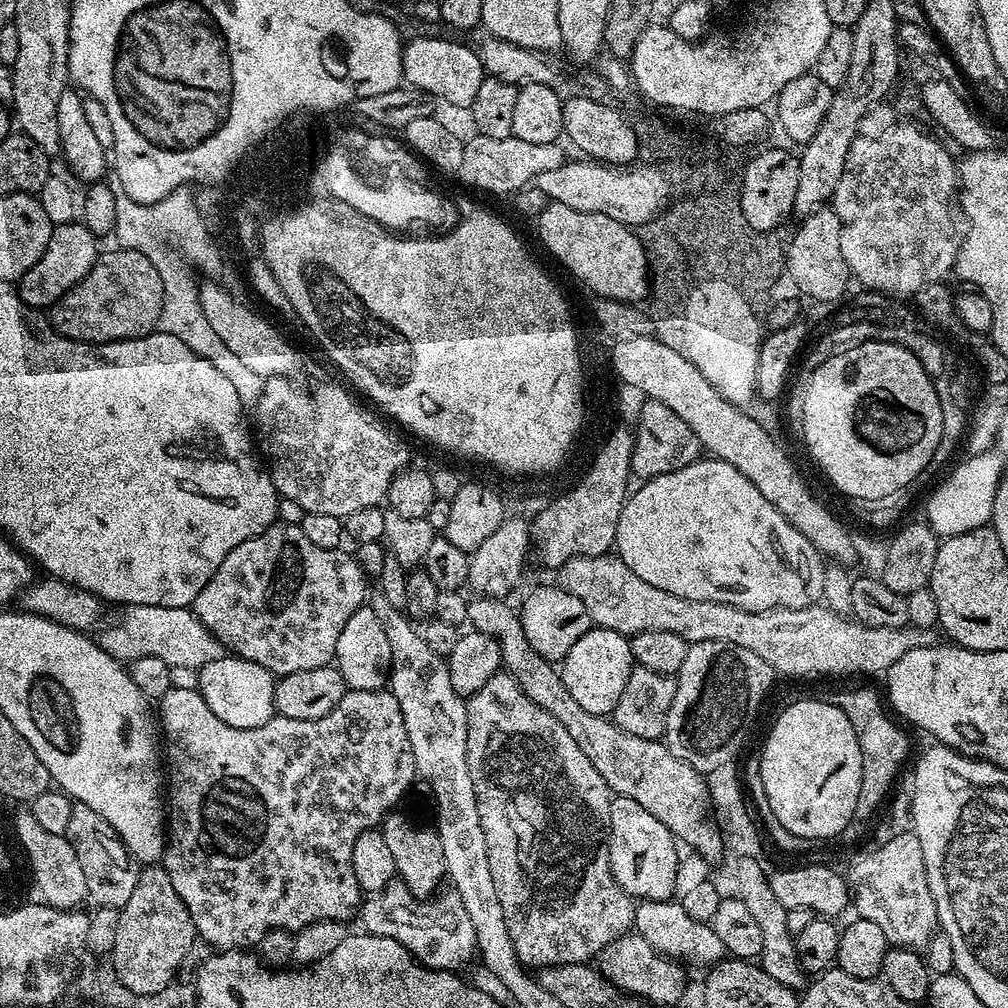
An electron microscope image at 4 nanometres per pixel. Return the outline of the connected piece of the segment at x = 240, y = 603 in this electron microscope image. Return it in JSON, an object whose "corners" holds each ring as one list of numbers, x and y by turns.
{"corners":[[279,522,271,524,262,534,242,542,242,546,234,546,234,550,230,550,230,554,226,554,226,558,222,558,222,566,218,566,218,570,214,570,214,578,210,578,210,582,206,582,206,586,202,586,198,598,194,598,194,602,190,605,191,610,202,622,202,626,206,626,206,630,211,632,223,647,225,644,232,651,229,653,233,657,254,662,266,669,267,672,272,673,273,677,289,676,298,670,329,667,336,659,338,634,342,634,342,626,346,626,346,621,350,618,350,614,354,614,354,610,365,607,366,597,370,592,369,581,360,568,359,562,356,561,355,555,351,551,344,551,343,547,322,550,318,546,313,546,306,539,306,534,302,534,299,524,281,524]]}

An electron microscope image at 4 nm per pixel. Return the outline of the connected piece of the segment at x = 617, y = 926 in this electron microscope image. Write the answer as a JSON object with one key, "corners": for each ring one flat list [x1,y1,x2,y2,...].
{"corners":[[507,670,497,672,482,690,467,697,468,733,466,734,466,758,470,766,470,778,474,782,474,794,478,802,478,818,482,822,482,834,486,834,486,854,490,858,490,875,494,877,494,890,498,890,498,902,502,902,502,914,506,918,506,927,510,929,510,938,520,963,532,970,553,967,556,964,583,964,599,957,608,945,617,938,633,931,636,923,636,904,633,897,627,896,618,886,610,866,608,853,608,823,610,806,614,793,608,789,602,774,594,770,590,758,578,750,578,742,570,738,566,726,558,718,538,706,528,697,527,692]]}

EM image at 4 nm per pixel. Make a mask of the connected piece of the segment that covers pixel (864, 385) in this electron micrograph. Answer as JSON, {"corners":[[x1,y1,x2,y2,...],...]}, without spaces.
{"corners":[[875,340,866,342,862,346,854,346,854,350,846,350,818,366,807,377,806,391,804,394,804,414,802,425,804,424,804,444,808,447,810,455,816,459,816,464,822,471,828,475,828,480,841,492,842,495,848,496,849,501,854,500,877,500,886,498,886,494,894,494,902,490,908,484,916,484,918,478,927,469,934,458,934,450,938,450,938,442,942,438,942,406,938,406,938,394,936,393,936,382,933,377,922,370,922,362,910,354,900,344,891,344]]}

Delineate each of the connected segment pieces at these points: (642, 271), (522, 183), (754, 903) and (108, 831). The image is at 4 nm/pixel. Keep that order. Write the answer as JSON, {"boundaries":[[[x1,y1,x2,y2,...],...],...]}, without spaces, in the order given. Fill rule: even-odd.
{"boundaries":[[[549,202,542,214,535,217,536,232,544,243,544,248,557,260,576,280,581,280,597,297,605,300,621,300,627,304,636,304,647,297,650,292,650,273,648,271,648,255,639,235,629,225,618,222,614,218,606,218,606,214,590,214,570,210,570,206]],[[476,134,473,137,472,141,469,139,465,143,458,179,484,192,515,194,519,188,529,187,538,174,546,174,546,170,558,170,558,166,566,163,566,155,559,143,522,142,522,138,514,135,510,138,486,138]],[[745,854,739,859,741,860,734,867,737,878,737,897,742,902,746,902,750,914,758,921,762,933,762,950,758,957,760,968,766,970,766,974,770,974,774,982,782,982,782,986,793,990,803,989,806,984,806,973,804,967,798,962,795,935,787,926,789,909,782,906,782,902,778,902,777,896,774,895,774,890,770,890,769,873,764,872,763,866,759,864,761,861,757,857]],[[73,803,66,835,70,846,74,846,74,854,78,854,78,866,82,866,82,874,86,878,88,900,99,907,123,908,138,882,140,873,128,854,128,848,120,840,120,835,112,829,110,822,94,814,90,806]]]}

